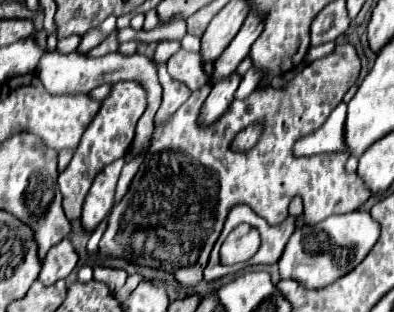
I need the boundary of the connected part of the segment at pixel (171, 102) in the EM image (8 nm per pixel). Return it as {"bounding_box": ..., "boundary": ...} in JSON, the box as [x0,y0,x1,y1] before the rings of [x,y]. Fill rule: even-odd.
{"bounding_box":[154,64,190,121],"boundary":[[[160,64],[156,66],[156,69],[160,75],[164,95],[162,95],[162,105],[160,105],[154,121],[166,121],[190,97],[190,89],[184,83],[180,83],[168,75],[166,64]]]}

